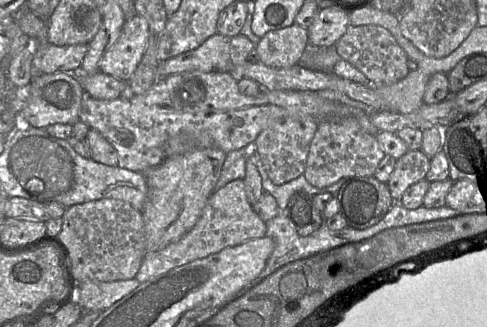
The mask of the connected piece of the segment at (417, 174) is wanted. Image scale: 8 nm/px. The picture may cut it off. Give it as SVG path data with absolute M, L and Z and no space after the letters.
M421 149L409 150L398 158L387 182L392 197L396 201L399 201L411 185L426 177L429 167L430 157Z

